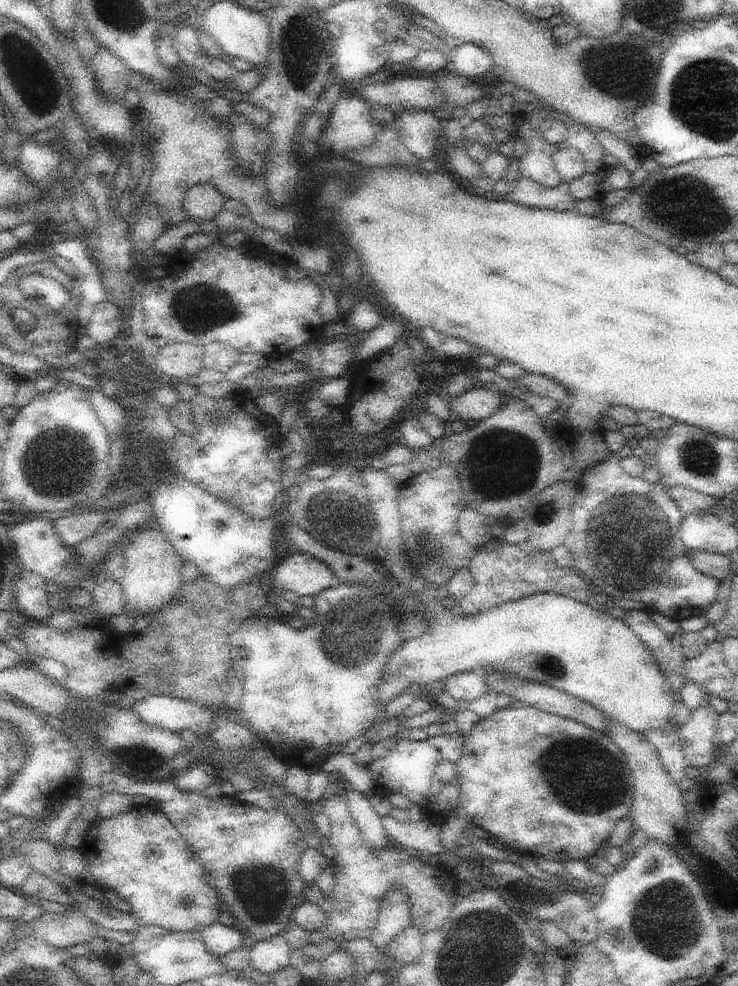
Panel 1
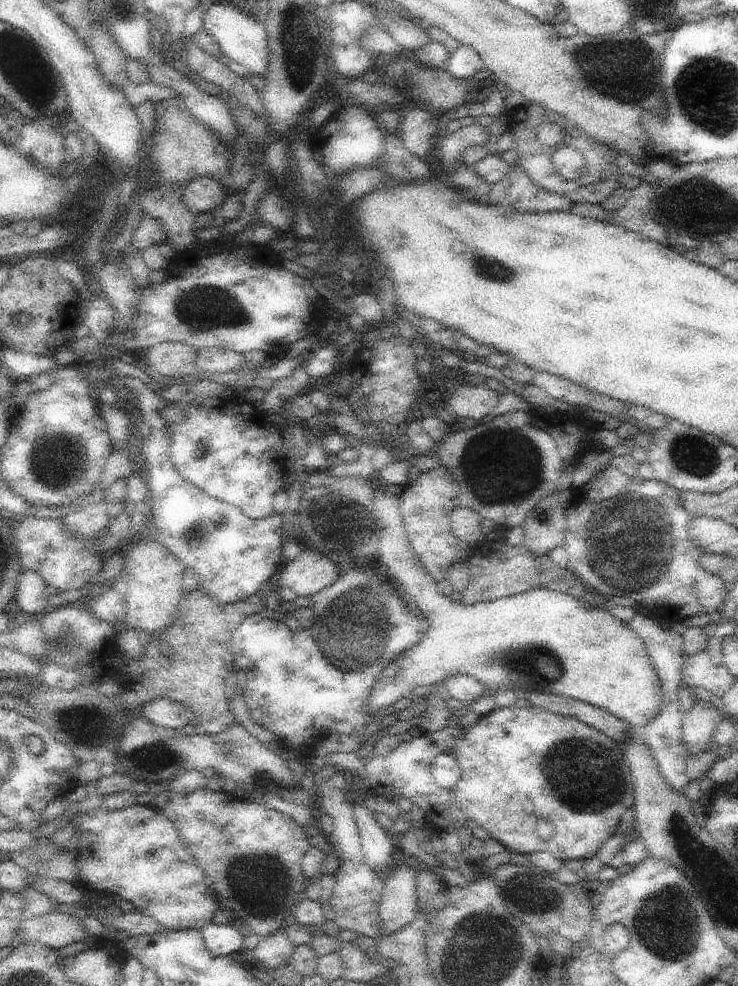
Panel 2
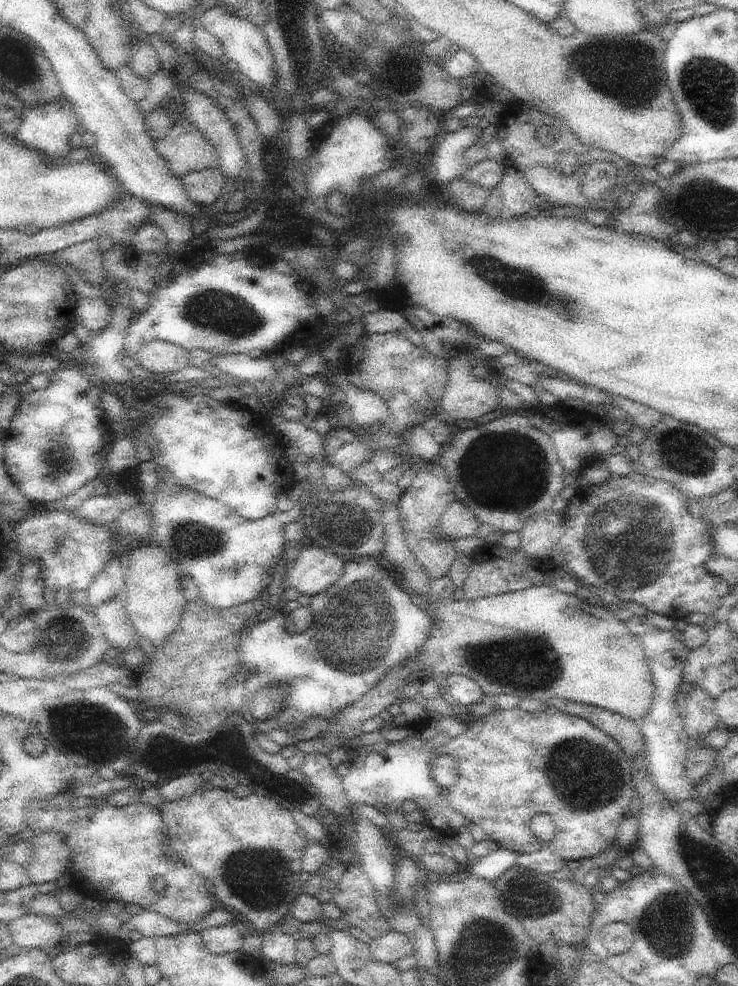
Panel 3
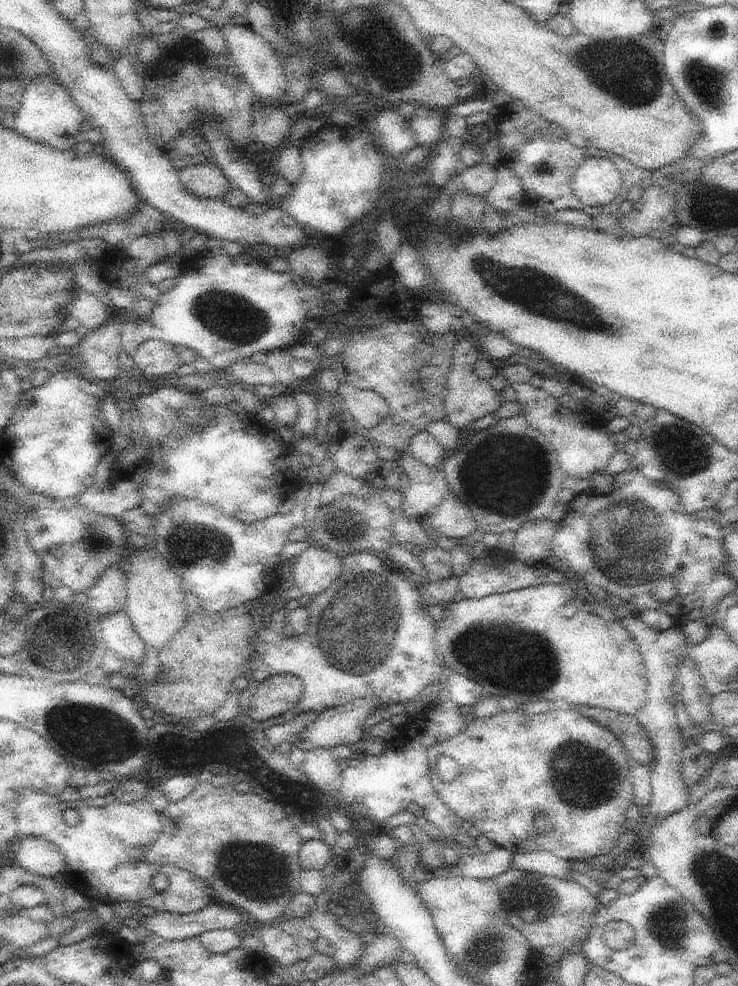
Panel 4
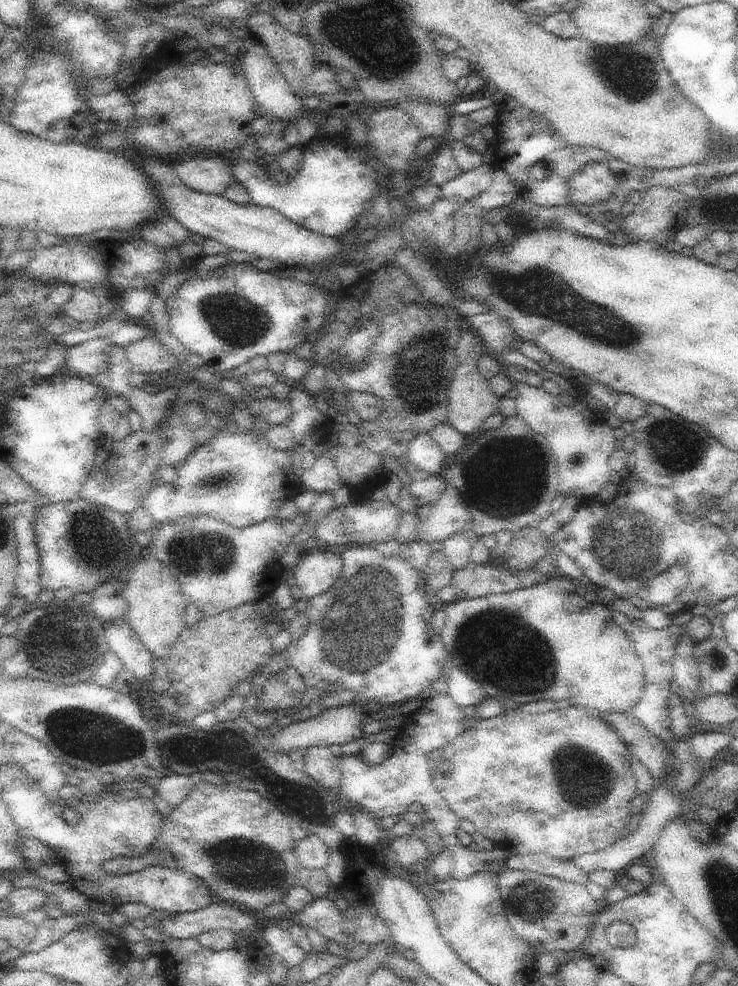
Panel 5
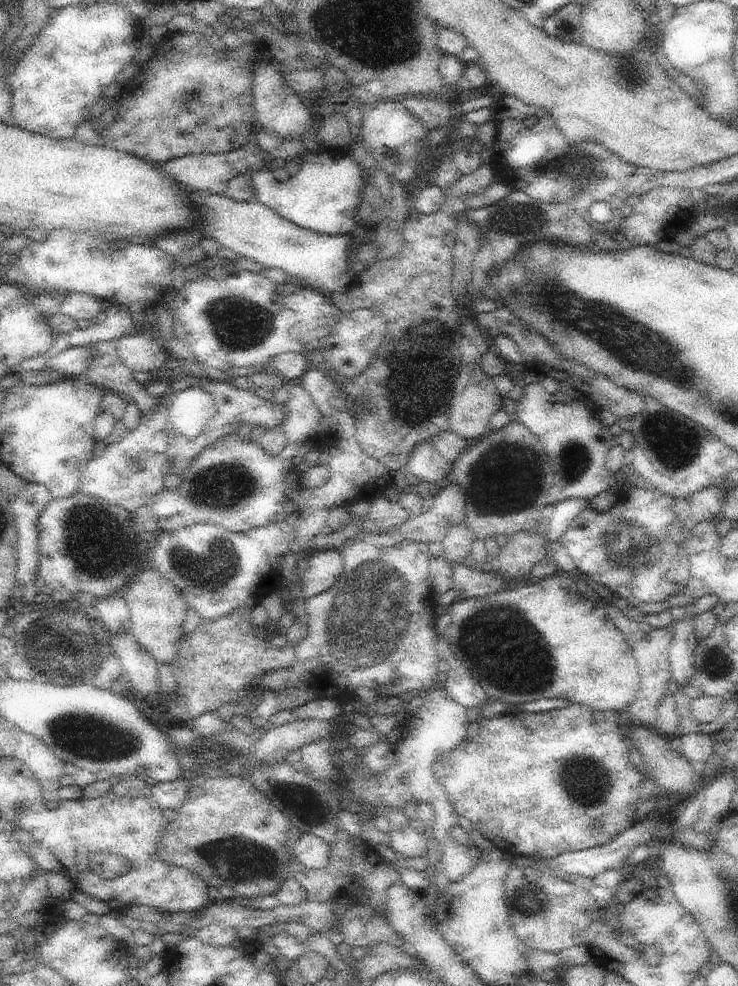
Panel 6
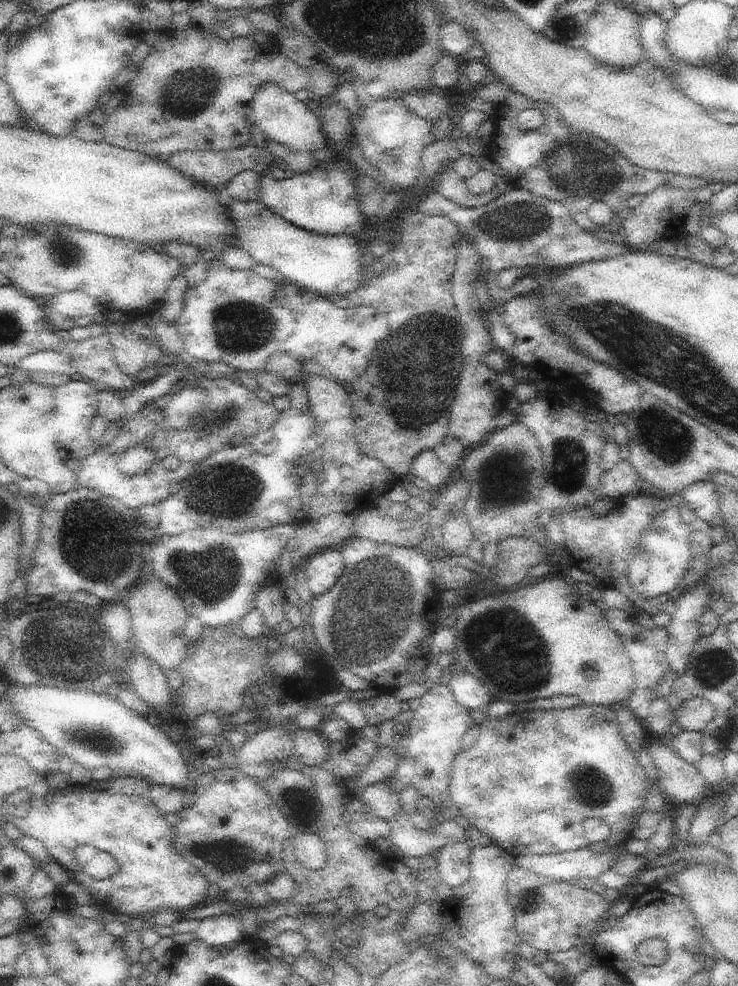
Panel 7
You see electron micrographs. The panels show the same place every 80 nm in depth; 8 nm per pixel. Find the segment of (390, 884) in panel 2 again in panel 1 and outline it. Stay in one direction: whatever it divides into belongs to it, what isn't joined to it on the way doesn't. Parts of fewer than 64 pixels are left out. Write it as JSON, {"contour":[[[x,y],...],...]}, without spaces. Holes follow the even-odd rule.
{"contour":[[[391,888],[382,901],[377,925],[369,940],[380,954],[389,956],[389,944],[402,930],[412,924],[411,904],[408,896],[403,889]]]}

